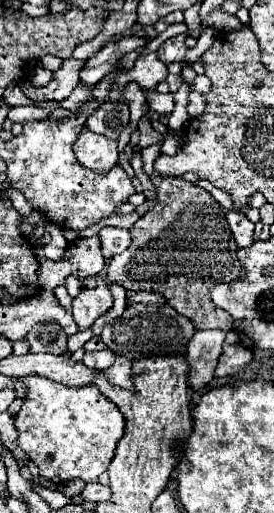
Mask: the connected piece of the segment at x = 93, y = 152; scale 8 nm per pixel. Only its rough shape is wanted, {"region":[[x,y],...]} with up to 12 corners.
{"region":[[87,128],[73,144],[85,168],[107,174],[119,160],[117,142]]}

